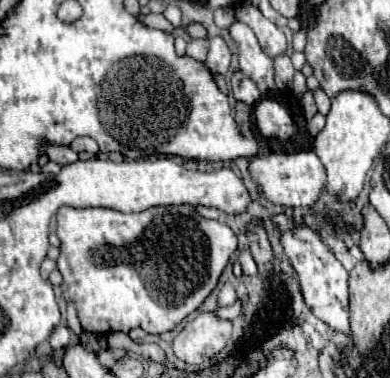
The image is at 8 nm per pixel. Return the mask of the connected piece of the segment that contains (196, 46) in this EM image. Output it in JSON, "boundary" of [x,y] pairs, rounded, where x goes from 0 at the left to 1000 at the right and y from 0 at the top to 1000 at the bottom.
{"boundary":[[[490,101],[485,106],[485,116],[479,116],[479,148],[526,164],[531,138],[536,138],[536,106],[521,106],[521,101]]]}

